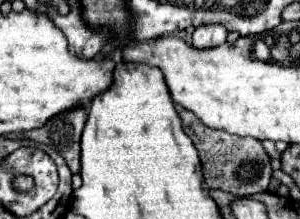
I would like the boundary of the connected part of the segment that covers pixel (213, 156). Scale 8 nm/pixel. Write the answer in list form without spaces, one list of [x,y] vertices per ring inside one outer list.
[[[181,108],[177,112],[181,116],[185,134],[191,138],[191,142],[199,150],[199,158],[203,164],[203,176],[205,176],[205,182],[209,188],[223,190],[223,192],[229,192],[229,194],[235,194],[241,198],[249,198],[253,194],[267,190],[273,168],[271,168],[271,158],[267,156],[267,152],[259,140],[241,138],[241,136],[227,134],[227,132],[217,132],[213,128],[205,128],[197,120],[197,116],[193,116],[193,112],[185,112]]]

